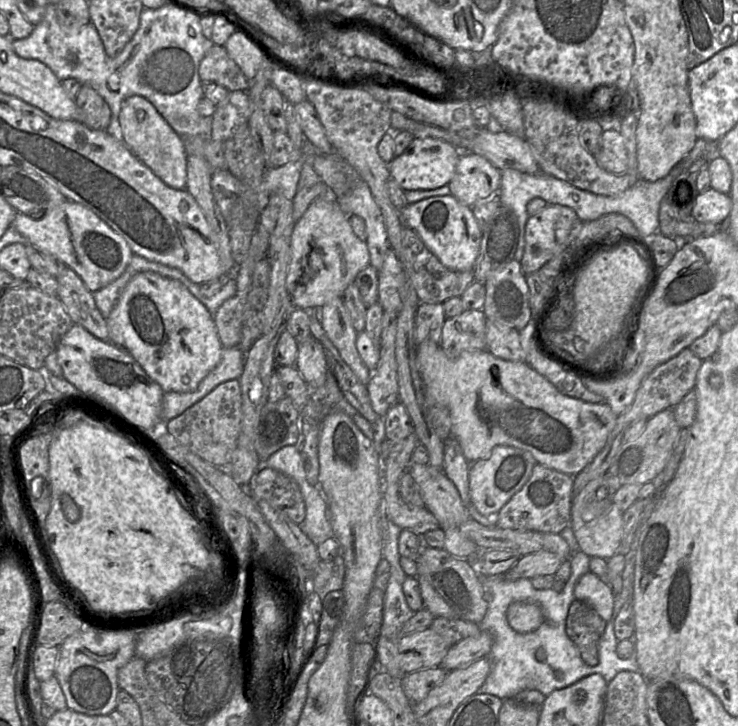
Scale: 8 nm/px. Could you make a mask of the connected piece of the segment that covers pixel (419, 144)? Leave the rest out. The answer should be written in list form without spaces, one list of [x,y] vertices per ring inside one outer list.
[[[416,137],[403,154],[394,157],[389,163],[389,172],[404,190],[432,190],[448,185],[453,178],[460,151],[441,139]]]

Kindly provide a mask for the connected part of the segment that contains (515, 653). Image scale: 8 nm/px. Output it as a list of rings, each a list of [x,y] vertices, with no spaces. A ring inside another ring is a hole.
[[[581,550],[573,552],[570,556],[571,575],[569,579],[563,585],[554,585],[548,589],[535,589],[531,579],[509,580],[504,575],[486,576],[483,572],[478,571],[488,602],[487,612],[480,627],[482,631],[488,632],[493,638],[488,656],[492,664],[491,671],[484,684],[479,688],[479,693],[495,695],[504,700],[514,698],[519,692],[528,689],[537,690],[548,696],[553,691],[566,688],[591,674],[598,673],[609,683],[621,671],[639,672],[636,645],[630,658],[620,658],[617,654],[618,639],[614,631],[615,619],[627,601],[631,587],[633,587],[634,574],[631,574],[631,570],[633,566],[635,567],[635,557],[630,556],[630,550],[626,555],[626,564],[621,574],[622,589],[615,595],[613,615],[607,622],[604,634],[599,640],[598,664],[594,666],[586,664],[581,658],[579,649],[566,633],[568,611],[575,600],[574,588],[578,580],[590,571],[590,559],[591,557]],[[516,601],[534,602],[541,607],[544,620],[537,630],[519,633],[511,628],[507,619],[507,610],[510,604]],[[539,647],[544,647],[546,650],[544,661],[539,661],[536,658],[536,651]]]

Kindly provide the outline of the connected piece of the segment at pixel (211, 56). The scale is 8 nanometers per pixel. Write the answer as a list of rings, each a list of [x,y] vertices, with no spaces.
[[[214,44],[199,65],[202,82],[214,82],[228,91],[248,91],[248,80],[239,66],[230,58],[224,46]]]

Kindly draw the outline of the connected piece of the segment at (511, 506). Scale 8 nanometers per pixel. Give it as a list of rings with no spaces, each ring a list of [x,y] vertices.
[[[536,463],[528,481],[499,510],[493,522],[504,529],[560,533],[570,525],[574,476]]]

